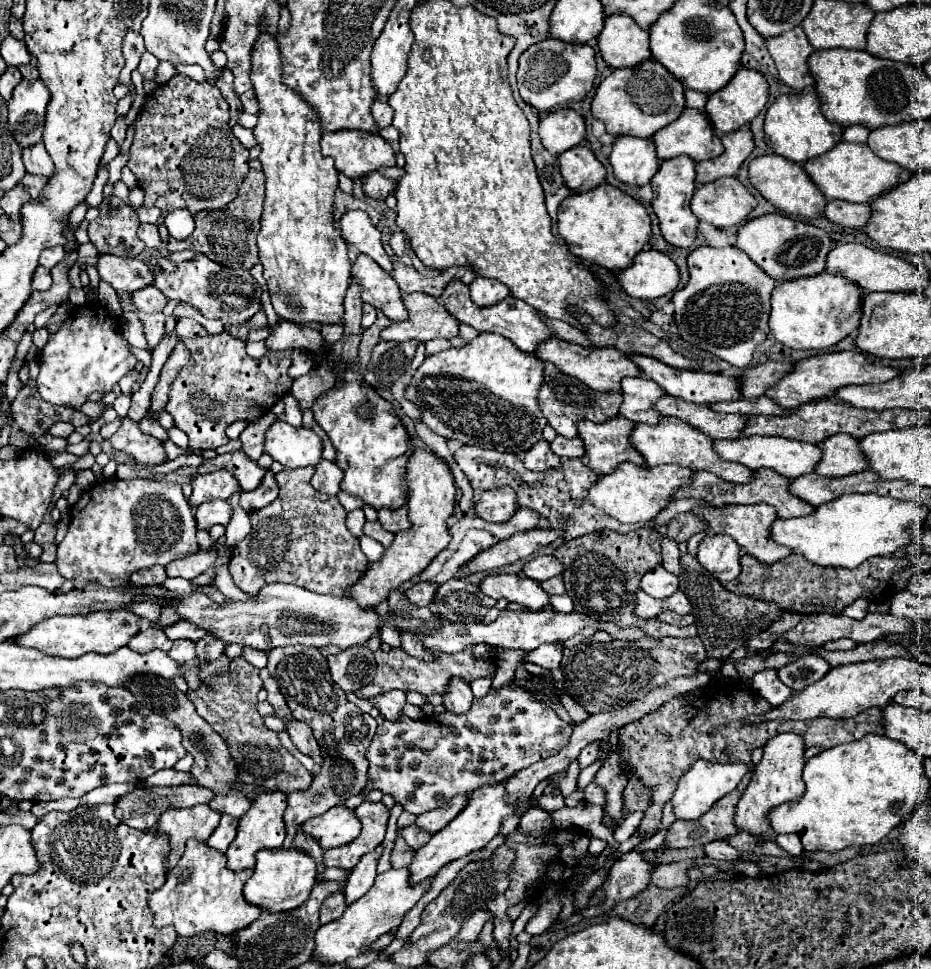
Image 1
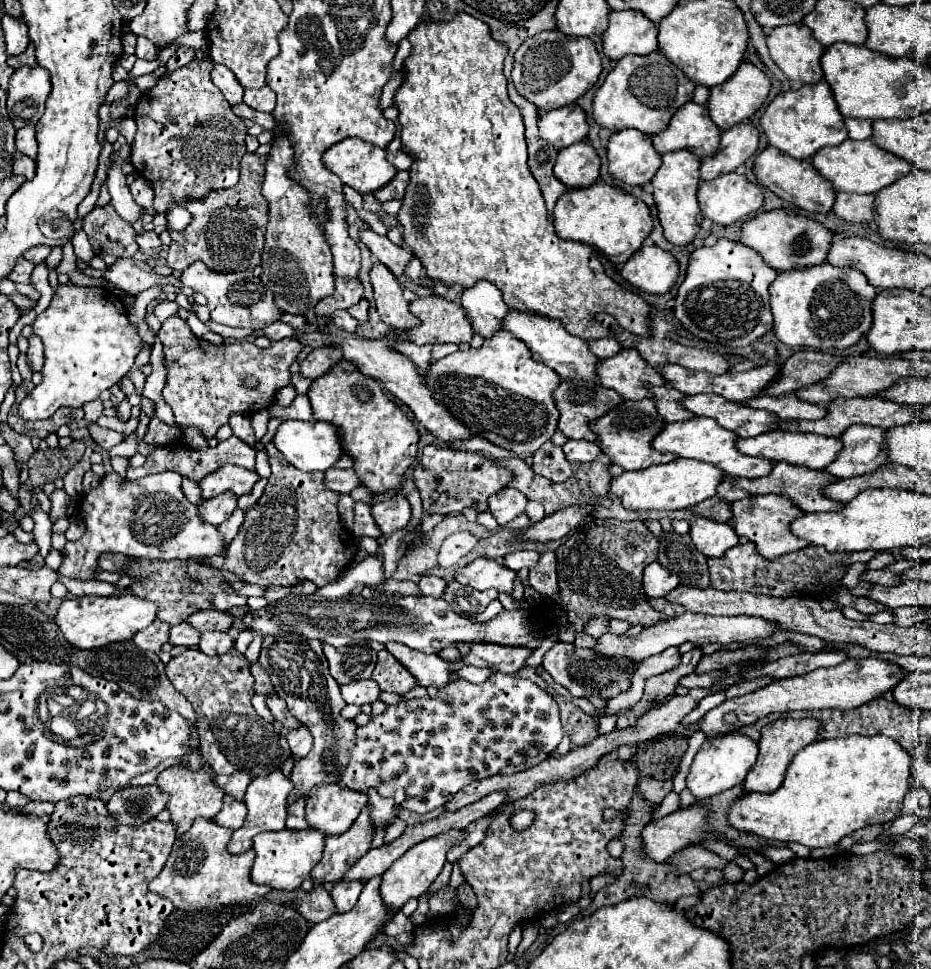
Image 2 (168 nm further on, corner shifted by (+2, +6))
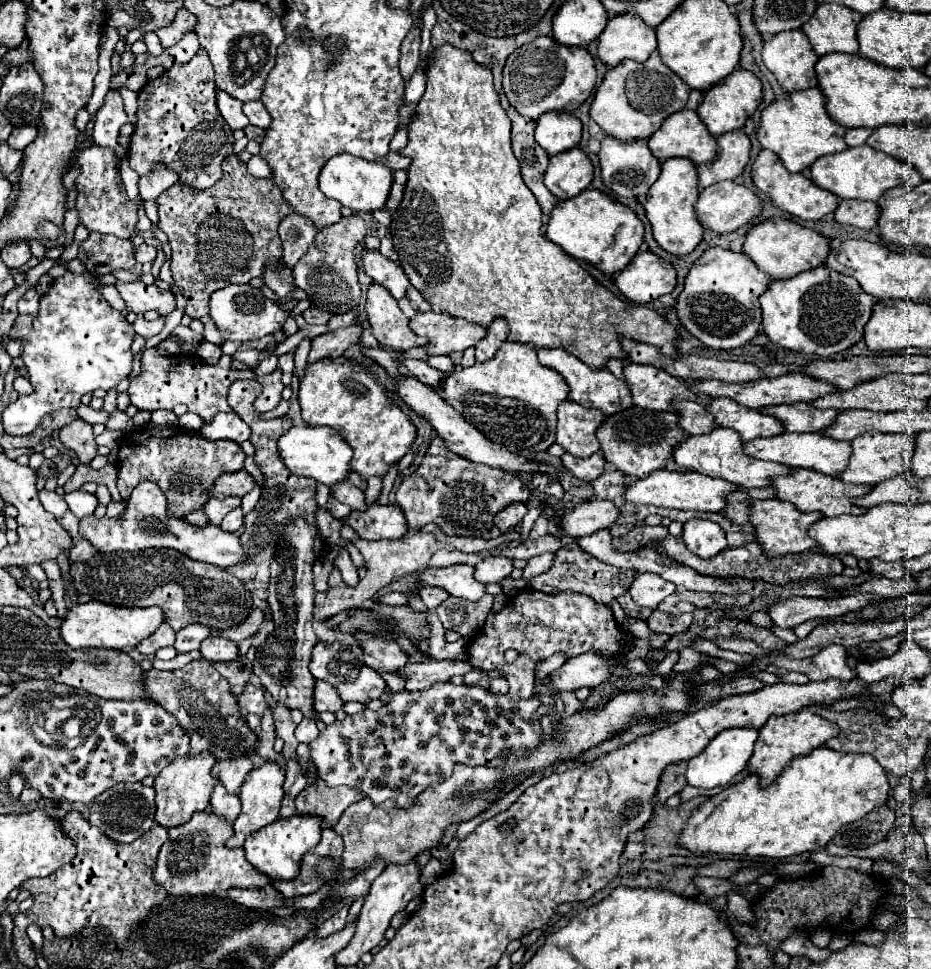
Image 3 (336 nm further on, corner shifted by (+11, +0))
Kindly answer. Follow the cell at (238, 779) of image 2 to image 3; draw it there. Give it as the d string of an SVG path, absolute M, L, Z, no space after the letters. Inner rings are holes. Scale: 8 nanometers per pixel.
M237 758L237 760L223 760L223 762L217 762L213 766L215 770L215 778L225 786L227 792L235 792L239 794L241 786L243 786L243 780L245 776L249 774L251 770L251 760L249 758Z

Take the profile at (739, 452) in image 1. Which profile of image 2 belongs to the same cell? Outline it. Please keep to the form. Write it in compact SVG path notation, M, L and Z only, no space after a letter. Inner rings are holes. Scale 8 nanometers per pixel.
M772 430L772 432L764 432L760 436L754 438L738 438L736 442L738 450L742 454L748 456L762 456L774 462L788 462L788 464L798 464L798 466L806 466L812 470L824 470L830 462L834 462L838 458L838 454L842 452L842 440L840 438L826 438L820 434L804 434L804 432L786 432L786 430Z

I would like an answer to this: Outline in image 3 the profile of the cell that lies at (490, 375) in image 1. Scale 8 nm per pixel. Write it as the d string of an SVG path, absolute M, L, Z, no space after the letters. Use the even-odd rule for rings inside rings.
M505 340L491 360L475 362L469 368L445 376L437 392L485 438L501 444L513 454L531 456L533 452L547 450L555 442L555 410L559 402L567 398L569 388L555 370L537 362L531 344Z

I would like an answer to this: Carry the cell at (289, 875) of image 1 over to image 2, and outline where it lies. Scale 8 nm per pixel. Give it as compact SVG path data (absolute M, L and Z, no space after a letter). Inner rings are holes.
M316 828L306 830L280 830L280 832L262 832L254 838L256 860L252 866L252 880L256 884L268 884L278 890L296 890L308 878L310 870L318 864L324 850L324 834Z

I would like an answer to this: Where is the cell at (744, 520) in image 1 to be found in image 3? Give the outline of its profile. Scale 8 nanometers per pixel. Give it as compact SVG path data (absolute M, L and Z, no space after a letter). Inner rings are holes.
M773 498L773 500L751 500L749 510L751 510L749 520L755 528L755 538L761 544L761 550L767 558L795 554L795 552L807 552L807 550L817 548L817 542L807 536L807 530L813 522L817 522L821 518L819 512L803 514L791 502L783 502L777 498Z

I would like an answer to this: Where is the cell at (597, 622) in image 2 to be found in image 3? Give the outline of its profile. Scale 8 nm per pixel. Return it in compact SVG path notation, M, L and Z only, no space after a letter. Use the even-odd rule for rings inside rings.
M533 588L521 590L499 614L487 618L481 632L469 644L469 662L483 670L501 670L509 682L509 696L513 698L529 698L535 688L535 662L547 658L555 652L565 652L569 658L597 650L603 654L619 654L625 646L629 646L631 636L621 632L613 612L605 604L593 602L589 596L577 592L559 592L557 596L537 592ZM505 650L517 650L521 656L515 664L505 664Z

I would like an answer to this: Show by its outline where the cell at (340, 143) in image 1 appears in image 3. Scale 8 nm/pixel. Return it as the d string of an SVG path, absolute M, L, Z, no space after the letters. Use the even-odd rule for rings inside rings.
M349 154L333 156L319 174L321 192L329 198L339 200L343 206L351 208L353 212L373 212L377 208L383 208L389 196L391 182L393 182L393 174L387 166L379 162L367 162Z

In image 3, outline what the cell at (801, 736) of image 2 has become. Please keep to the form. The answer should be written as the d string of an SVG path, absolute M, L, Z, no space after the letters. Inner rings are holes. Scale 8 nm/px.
M813 708L787 714L787 716L771 716L765 726L759 730L759 738L755 742L755 752L747 764L749 774L759 776L759 784L765 788L773 784L773 780L781 774L781 768L787 766L787 762L799 754L809 754L813 748L823 746L829 738L837 736L837 724L817 716Z

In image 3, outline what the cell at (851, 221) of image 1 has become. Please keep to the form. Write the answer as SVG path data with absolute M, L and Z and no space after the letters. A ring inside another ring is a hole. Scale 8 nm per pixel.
M839 200L837 210L833 212L835 222L857 226L863 230L871 230L877 224L879 206L877 202L865 202L865 200Z

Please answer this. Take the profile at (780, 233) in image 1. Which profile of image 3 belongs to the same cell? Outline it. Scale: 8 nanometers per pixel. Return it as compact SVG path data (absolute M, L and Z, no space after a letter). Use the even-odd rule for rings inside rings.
M769 218L749 228L745 234L743 252L757 264L759 270L765 270L773 280L785 280L809 268L821 266L829 254L829 240L793 220Z

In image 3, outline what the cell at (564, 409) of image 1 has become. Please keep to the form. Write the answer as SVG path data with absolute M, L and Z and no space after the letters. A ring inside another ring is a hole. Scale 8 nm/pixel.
M573 400L561 402L557 408L557 444L561 444L565 448L565 452L579 456L579 458L587 458L587 456L595 454L599 450L599 440L597 440L595 432L601 426L603 418L605 416L601 410L585 408Z

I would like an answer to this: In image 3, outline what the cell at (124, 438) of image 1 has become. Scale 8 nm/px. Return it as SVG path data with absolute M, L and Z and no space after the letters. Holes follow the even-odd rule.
M77 418L71 424L67 424L65 428L61 428L59 440L79 456L81 464L89 464L97 456L99 446L95 442L93 428L91 428L91 424L87 424L81 418Z

